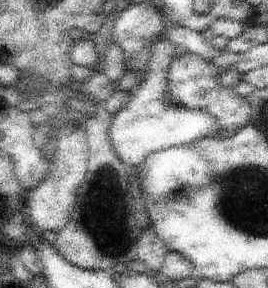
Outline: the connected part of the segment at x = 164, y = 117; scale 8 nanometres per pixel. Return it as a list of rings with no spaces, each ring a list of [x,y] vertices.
[[[167,37],[155,45],[147,76],[136,88],[130,101],[113,117],[109,138],[120,161],[131,170],[137,170],[146,156],[171,146],[193,144],[219,132],[216,118],[208,112],[177,104],[169,92],[168,72],[175,60],[175,45]]]

